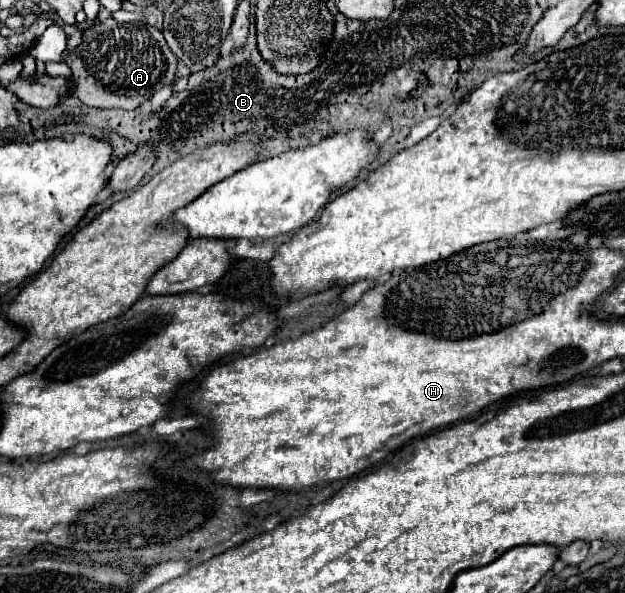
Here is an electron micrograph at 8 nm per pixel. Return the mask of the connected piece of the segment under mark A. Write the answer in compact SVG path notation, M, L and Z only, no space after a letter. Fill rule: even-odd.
M109 18L103 24L87 30L83 42L63 54L63 60L73 70L75 82L71 94L87 106L137 110L165 84L177 80L177 56L169 50L159 28L141 22L119 24Z

